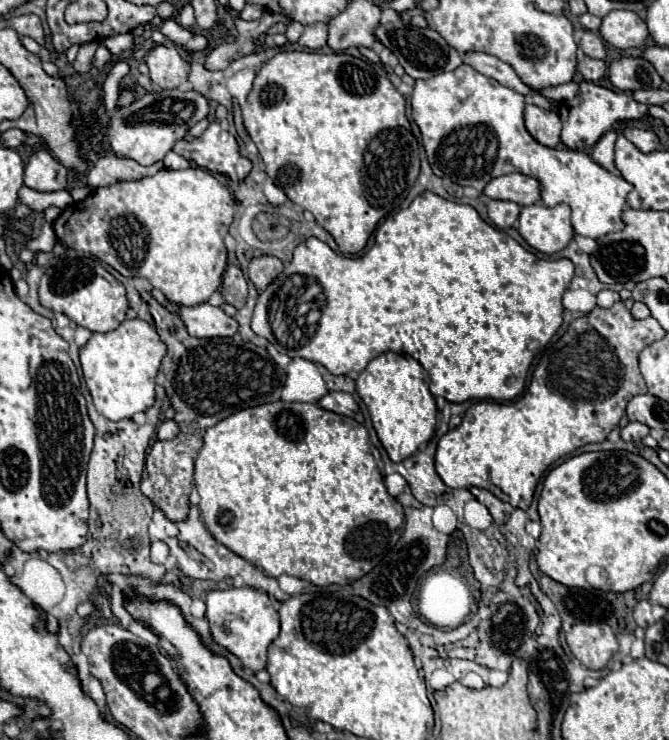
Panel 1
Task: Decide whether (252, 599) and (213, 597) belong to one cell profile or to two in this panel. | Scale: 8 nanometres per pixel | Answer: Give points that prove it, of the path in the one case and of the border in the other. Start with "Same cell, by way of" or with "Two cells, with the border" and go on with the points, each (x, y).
Same cell, by way of (237, 596)

